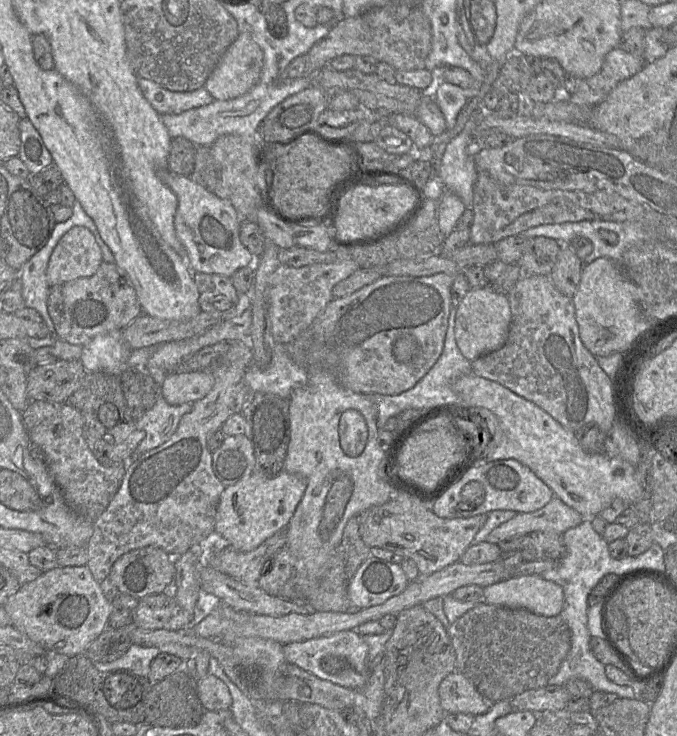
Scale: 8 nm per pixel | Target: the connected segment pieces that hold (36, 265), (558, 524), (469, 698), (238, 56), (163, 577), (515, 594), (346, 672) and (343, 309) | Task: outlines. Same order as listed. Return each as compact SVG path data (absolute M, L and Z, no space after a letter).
M75 200L72 206L73 213L71 217L62 223L56 223L55 227L53 228L53 231L46 242L46 244L39 250L37 251L23 266L20 270L18 271L18 278L21 281L22 285L22 290L21 294L25 302L25 307L28 308L33 308L36 310L42 319L44 320L46 326L48 327L50 331L50 336L51 337L56 337L56 332L54 328L54 324L49 316L48 309L47 309L47 300L49 296L49 285L47 283L47 278L46 278L46 270L49 262L49 258L52 254L53 249L57 245L58 241L60 238L72 227L74 226L83 226L86 227L87 229L90 230L90 232L93 234L100 250L102 253L102 259L103 262L106 263L115 263L114 256L108 246L103 242L93 220L86 214L84 209L82 208L81 204Z
M557 497L539 510L530 513L517 513L515 517L493 529L485 542L498 544L513 536L532 532L550 532L563 535L570 528L578 526L583 516Z
M456 670L441 681L438 694L446 714L465 713L476 716L486 713L492 705L471 679Z
M240 33L207 78L204 88L214 100L237 98L260 80L264 54L249 33Z
M147 546L129 551L119 557L111 567L108 579L120 593L128 594L137 599L147 595L160 594L174 585L175 560L164 550Z
M541 575L512 576L483 588L483 601L490 605L509 608L522 608L534 614L554 617L561 613L564 605L564 593L561 586L545 580Z
M343 630L304 641L283 644L288 663L316 677L353 690L362 689L368 679L368 645L356 630Z
M455 275L382 276L356 292L333 298L311 325L286 350L300 366L332 372L344 388L361 394L396 395L416 385L439 359L451 309L451 286Z

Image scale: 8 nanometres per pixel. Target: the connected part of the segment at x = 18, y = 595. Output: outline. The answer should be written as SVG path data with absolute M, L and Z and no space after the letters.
M86 565L65 566L43 572L37 579L21 585L19 590L8 599L4 609L10 618L10 624L32 641L43 646L48 653L73 657L84 654L88 645L108 627L112 603L105 598L100 583L94 579Z

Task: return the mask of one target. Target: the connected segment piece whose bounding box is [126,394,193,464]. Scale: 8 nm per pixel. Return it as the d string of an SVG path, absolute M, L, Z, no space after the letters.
M160 394L154 406L135 421L136 427L145 432L145 438L126 463L133 464L142 454L168 441L176 431L182 416L189 413L192 407L192 402L172 406Z

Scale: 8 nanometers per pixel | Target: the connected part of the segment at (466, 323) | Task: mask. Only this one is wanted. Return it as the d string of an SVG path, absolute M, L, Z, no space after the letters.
M489 288L470 289L460 302L455 317L455 340L463 356L470 362L500 349L507 341L511 324L508 296Z

